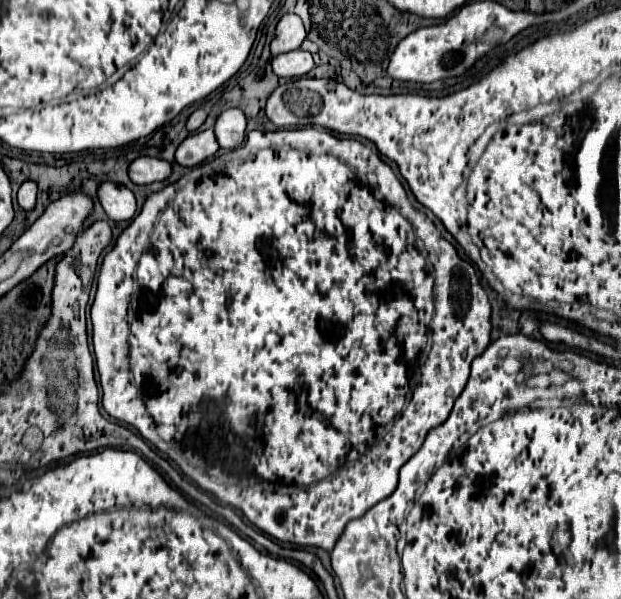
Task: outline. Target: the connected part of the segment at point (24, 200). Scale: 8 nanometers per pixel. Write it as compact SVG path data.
M24 181L20 191L18 191L18 205L24 211L32 211L36 205L36 183L34 181Z

